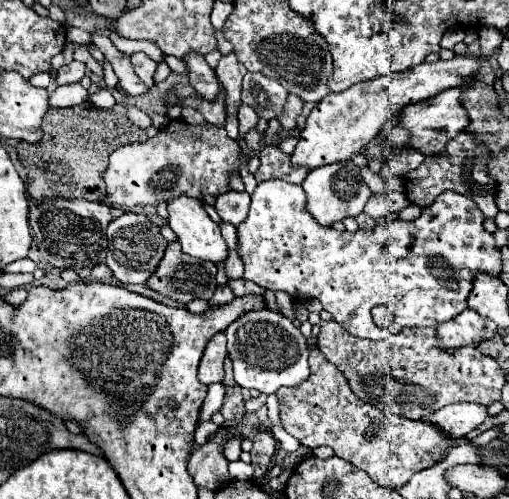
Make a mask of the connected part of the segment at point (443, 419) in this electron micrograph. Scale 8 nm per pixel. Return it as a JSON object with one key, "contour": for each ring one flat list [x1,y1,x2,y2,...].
{"contour":[[450,404,438,412,426,416,428,422,446,430,452,438,464,438,470,430,480,426,488,418,488,406,484,404]]}

